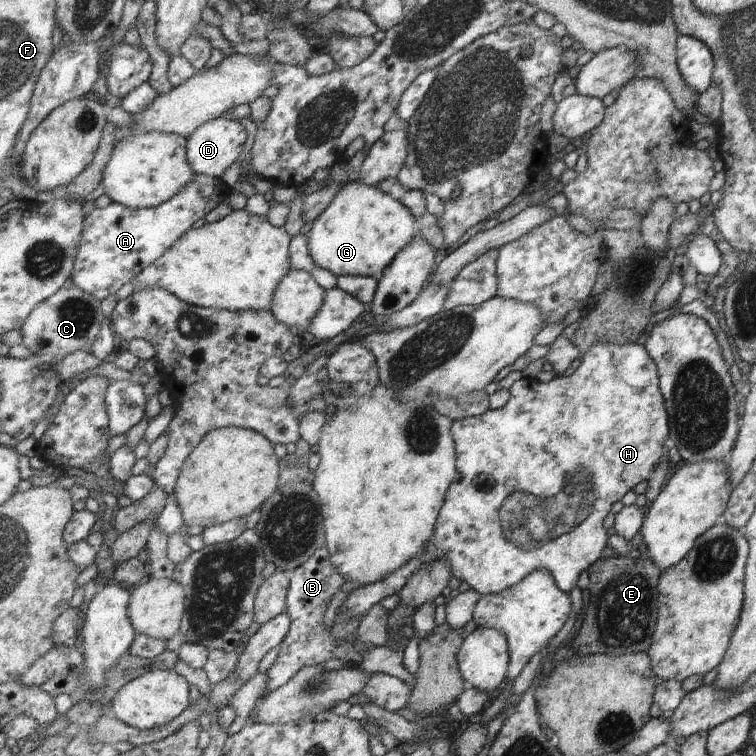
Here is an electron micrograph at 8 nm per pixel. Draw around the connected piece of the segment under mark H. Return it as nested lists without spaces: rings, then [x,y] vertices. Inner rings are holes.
[[[605,343],[593,346],[592,350],[583,355],[581,365],[573,372],[566,375],[557,375],[547,384],[539,382],[532,378],[522,378],[512,384],[509,389],[511,392],[511,400],[507,402],[507,406],[499,409],[490,409],[482,416],[469,417],[465,420],[454,421],[452,427],[452,438],[456,442],[457,454],[457,471],[460,473],[459,479],[448,490],[443,509],[437,522],[436,535],[425,548],[425,552],[421,556],[417,556],[415,560],[409,562],[399,571],[377,584],[359,587],[352,590],[347,599],[344,601],[343,609],[348,617],[356,617],[360,621],[375,606],[379,605],[381,600],[389,598],[389,596],[397,595],[405,586],[407,586],[411,576],[423,567],[436,563],[437,560],[449,560],[449,566],[452,569],[452,576],[464,581],[470,589],[479,592],[481,596],[493,596],[499,592],[505,592],[509,588],[523,582],[529,575],[537,570],[547,570],[552,573],[553,579],[563,592],[570,593],[575,586],[577,580],[581,578],[583,572],[588,571],[594,563],[597,563],[603,550],[609,540],[609,532],[605,528],[605,518],[611,513],[611,508],[615,502],[621,501],[621,498],[631,492],[637,484],[650,481],[656,467],[662,462],[667,455],[667,440],[670,439],[671,425],[668,416],[667,402],[664,393],[661,392],[660,373],[656,361],[649,355],[644,346],[635,343]]]

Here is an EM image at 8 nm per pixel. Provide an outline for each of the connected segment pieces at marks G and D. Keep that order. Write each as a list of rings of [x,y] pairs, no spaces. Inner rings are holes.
[[[353,180],[341,186],[331,205],[312,223],[309,232],[310,254],[319,268],[329,270],[338,278],[343,276],[379,278],[403,248],[413,244],[413,240],[418,238],[415,222],[417,220],[413,212],[402,204],[400,198],[381,191],[378,186],[365,186],[365,183]]]
[[[220,117],[204,123],[188,138],[188,162],[196,175],[221,178],[227,168],[231,168],[237,158],[243,154],[243,146],[247,142],[247,130],[241,122],[236,122],[229,117]]]

